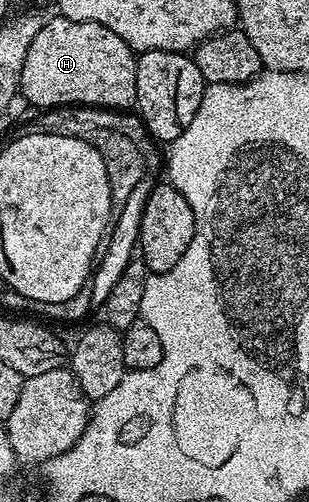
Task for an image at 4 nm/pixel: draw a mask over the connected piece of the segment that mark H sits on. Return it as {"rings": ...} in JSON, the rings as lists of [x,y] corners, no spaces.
{"rings":[[[54,16],[54,19],[43,21],[40,32],[36,32],[36,40],[32,40],[32,48],[28,48],[28,56],[24,56],[24,72],[20,72],[20,93],[26,97],[27,103],[31,107],[53,108],[56,106],[91,106],[93,108],[130,108],[136,103],[136,64],[138,63],[135,51],[130,49],[130,45],[112,28],[104,28],[104,24],[95,22],[81,22],[80,20],[68,20],[61,16]]]}

